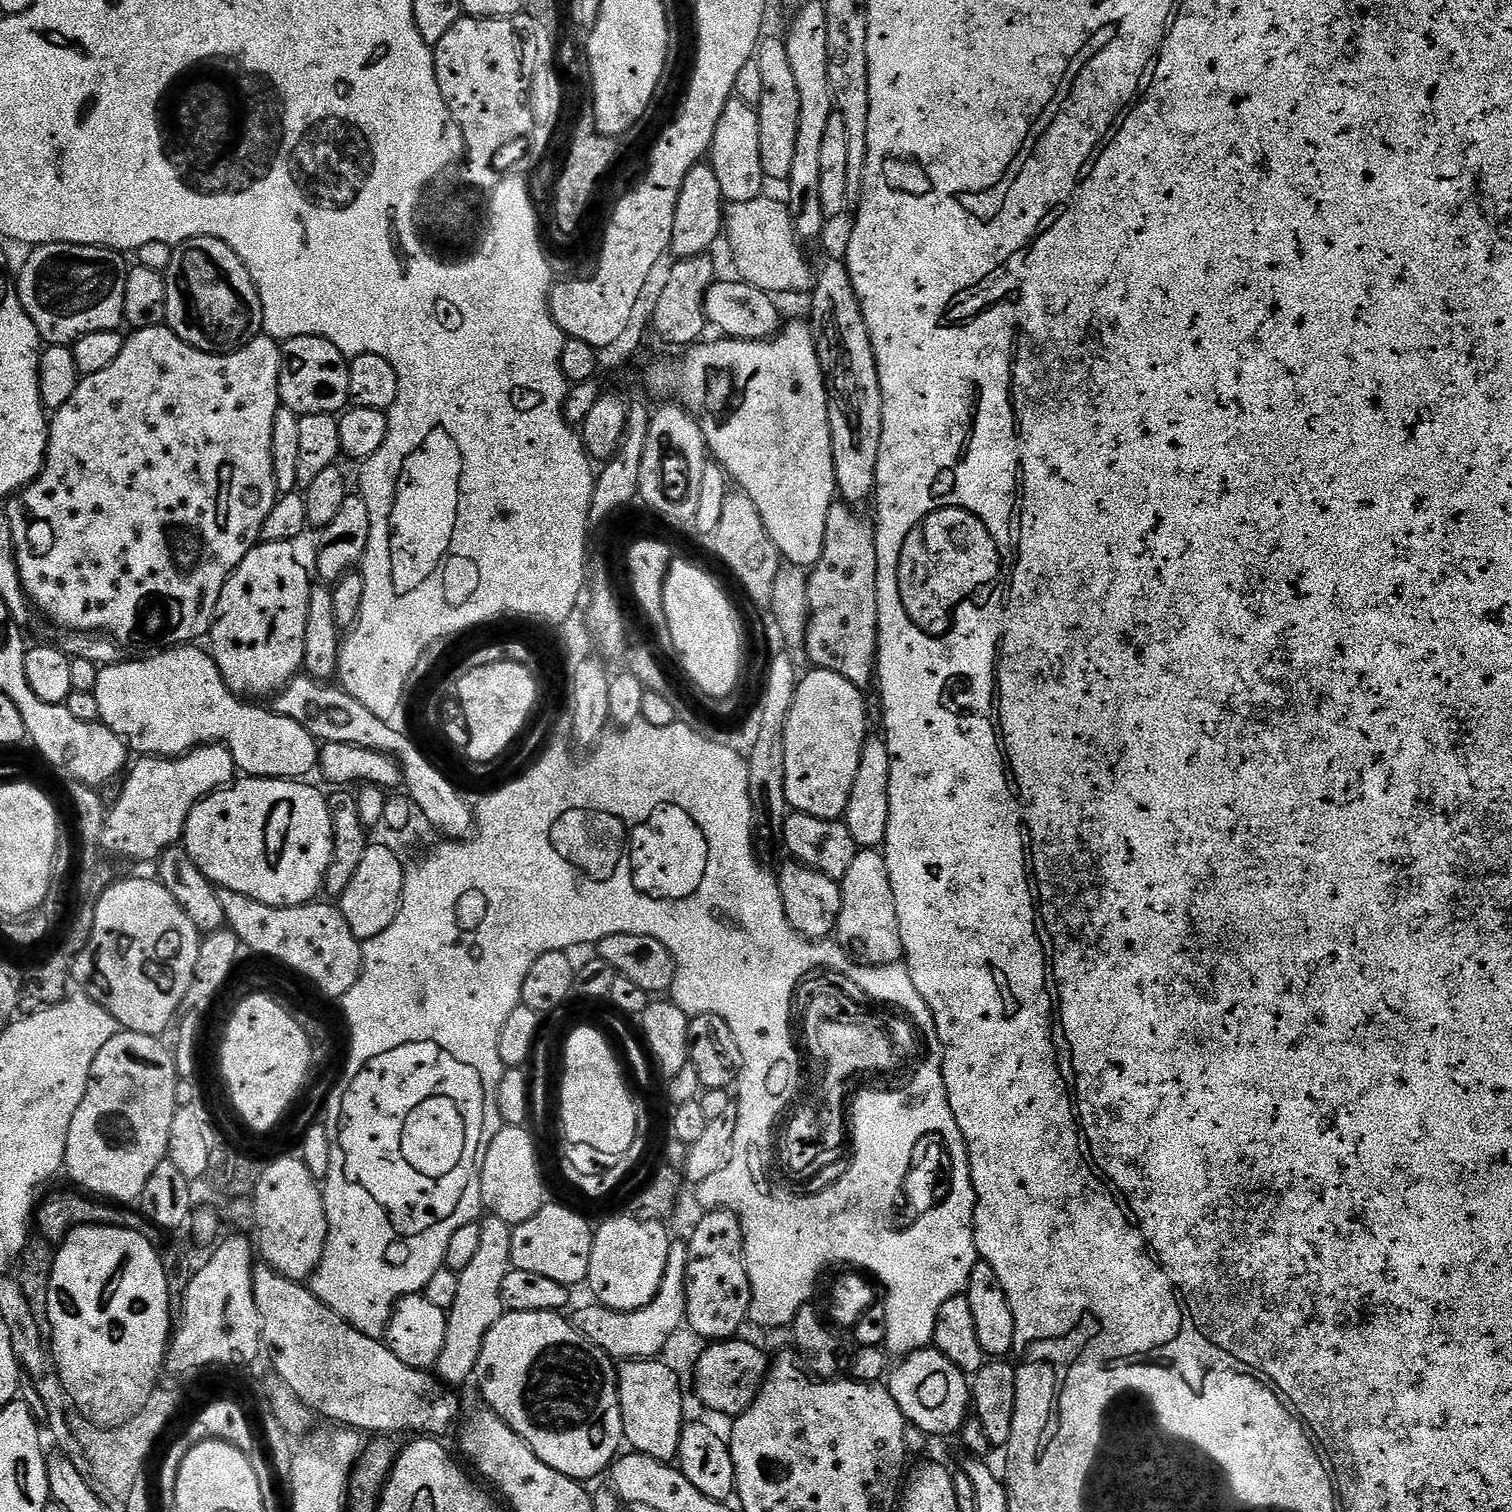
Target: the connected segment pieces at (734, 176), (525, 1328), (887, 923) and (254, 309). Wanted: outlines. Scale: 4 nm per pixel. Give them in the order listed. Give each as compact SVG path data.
M739 98L726 102L726 110L722 110L722 118L718 118L718 130L714 130L710 163L712 169L718 174L718 186L722 186L722 194L728 204L750 202L765 195L766 177L762 170L761 147L759 146L759 114L753 105L742 102Z
M505 1311L503 1316L490 1326L490 1334L482 1342L482 1354L476 1363L474 1373L475 1383L480 1383L480 1392L484 1395L484 1400L489 1409L500 1416L504 1421L516 1431L534 1450L534 1454L546 1466L558 1470L558 1474L566 1474L572 1480L589 1482L595 1478L599 1472L607 1473L611 1469L618 1453L621 1451L620 1444L625 1443L624 1427L622 1426L622 1410L620 1409L620 1391L616 1385L617 1365L612 1357L607 1356L590 1338L586 1338L573 1326L571 1319L567 1315L559 1312L509 1312Z
M857 851L854 862L850 862L850 870L846 870L839 885L842 910L838 914L834 936L840 947L853 961L866 964L869 969L897 963L903 957L904 947L883 851Z
M195 236L175 245L166 282L166 324L178 338L203 352L235 352L261 335L262 302L242 258L213 236Z

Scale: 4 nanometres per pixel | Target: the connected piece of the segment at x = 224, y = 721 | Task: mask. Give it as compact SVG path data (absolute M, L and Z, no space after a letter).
M168 646L145 660L124 658L118 664L103 665L95 690L102 723L122 737L133 753L145 757L175 758L201 744L221 743L232 751L237 769L249 777L307 777L304 775L318 764L318 741L298 722L282 718L275 710L255 708L255 703L231 692L211 655L196 647L200 646Z

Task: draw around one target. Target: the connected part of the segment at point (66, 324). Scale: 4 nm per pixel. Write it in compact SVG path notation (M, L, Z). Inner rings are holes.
M41 244L29 252L32 253L18 279L18 291L26 314L30 314L34 326L38 326L41 341L71 346L86 334L114 332L125 323L126 278L130 264L120 257L123 255L119 251L81 244Z

